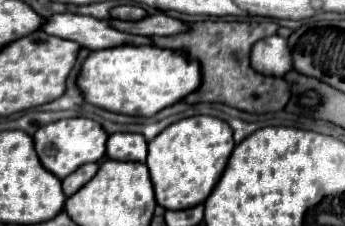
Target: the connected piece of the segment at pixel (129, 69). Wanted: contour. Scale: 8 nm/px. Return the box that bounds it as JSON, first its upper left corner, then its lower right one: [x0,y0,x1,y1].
[77,46,201,116]

